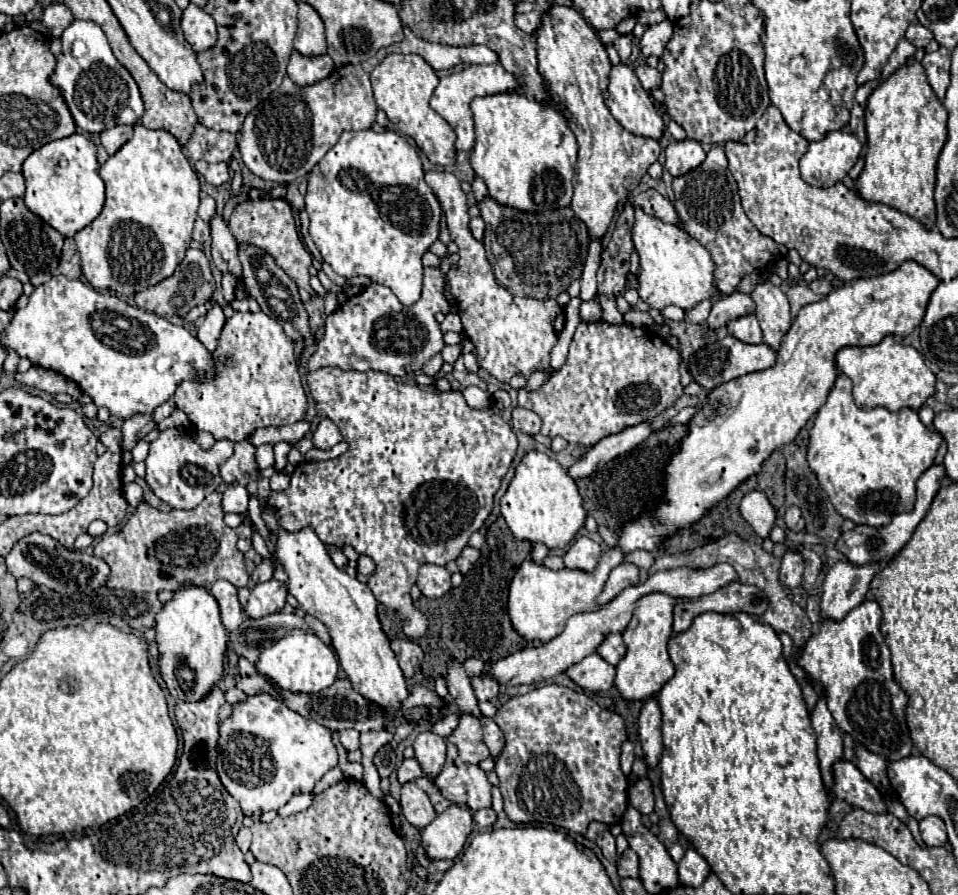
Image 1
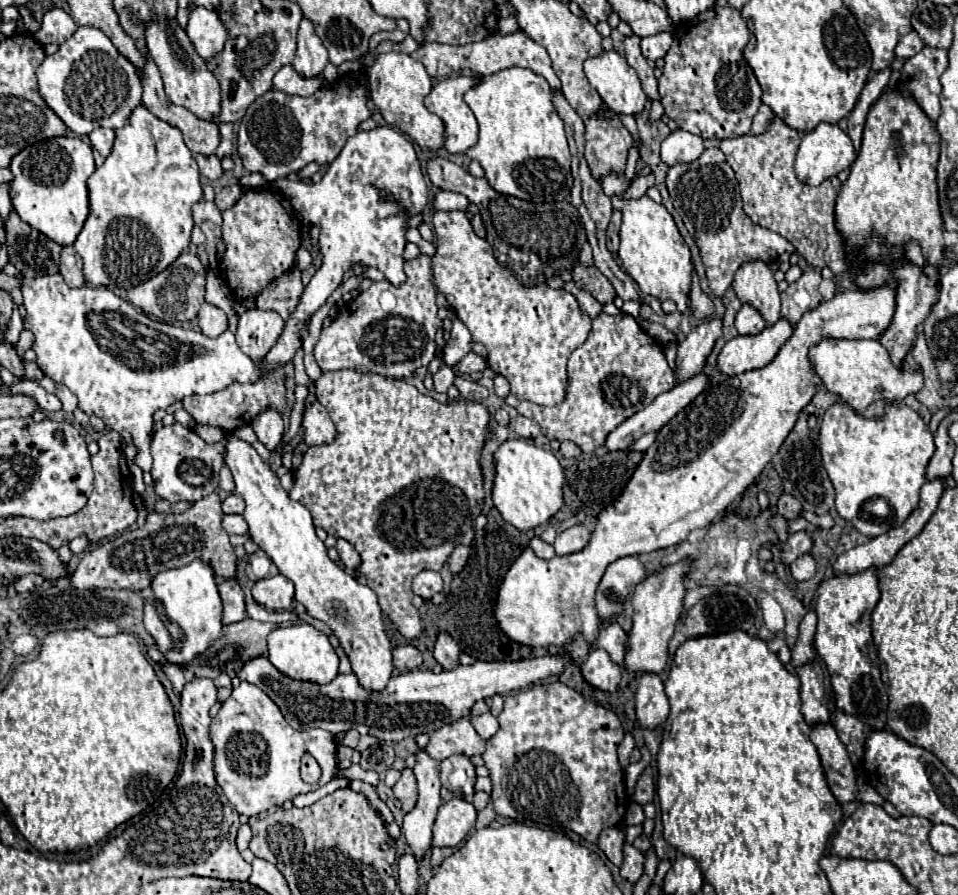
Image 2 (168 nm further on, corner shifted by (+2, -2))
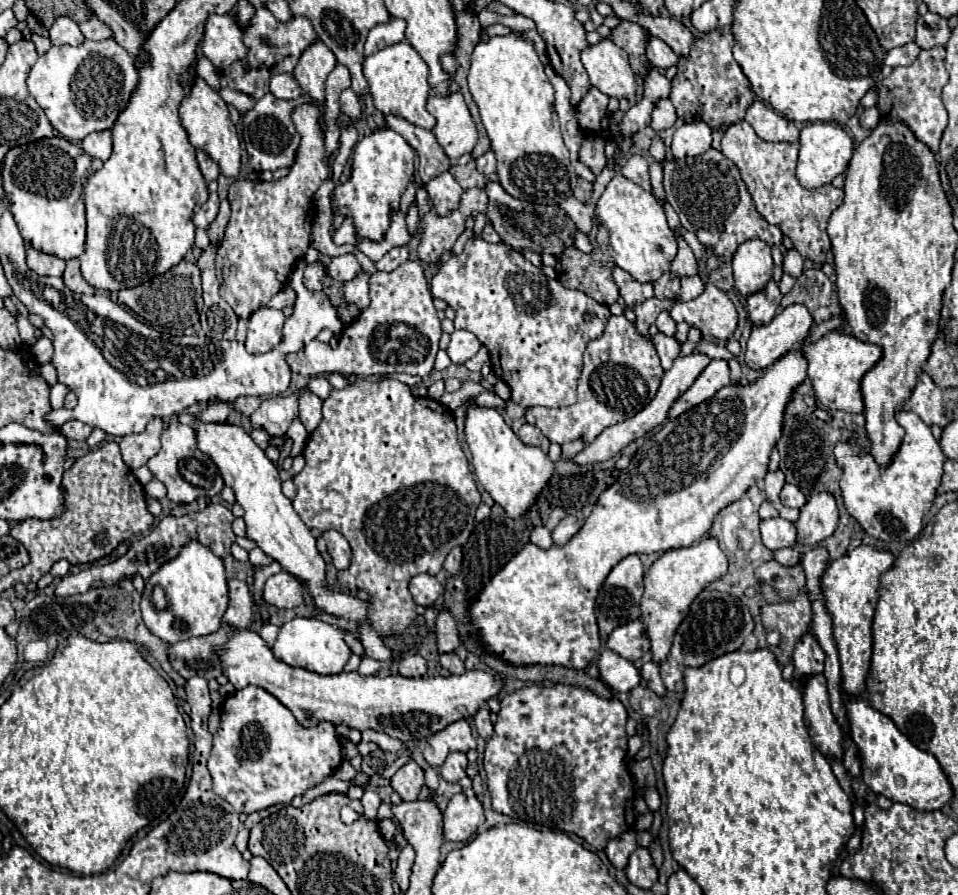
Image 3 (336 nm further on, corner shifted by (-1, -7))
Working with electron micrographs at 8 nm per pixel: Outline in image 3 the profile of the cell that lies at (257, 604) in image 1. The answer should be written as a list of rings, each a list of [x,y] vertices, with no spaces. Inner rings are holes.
[[[278,572],[266,580],[264,602],[282,610],[294,610],[302,604],[302,584],[288,572]]]

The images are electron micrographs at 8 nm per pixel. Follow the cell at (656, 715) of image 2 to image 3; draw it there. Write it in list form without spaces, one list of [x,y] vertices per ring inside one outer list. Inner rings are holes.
[[[644,662],[644,666],[640,668],[640,674],[642,674],[642,678],[646,680],[646,684],[648,684],[648,688],[656,694],[656,696],[666,696],[666,688],[664,688],[664,684],[662,684],[662,678],[660,678],[660,668],[654,664],[654,662]]]

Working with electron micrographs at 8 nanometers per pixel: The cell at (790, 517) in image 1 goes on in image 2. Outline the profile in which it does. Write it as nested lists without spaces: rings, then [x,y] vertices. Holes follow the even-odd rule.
[[[783,493],[777,501],[777,511],[785,517],[785,519],[797,519],[799,517],[799,511],[801,511],[801,503],[793,497],[793,495],[787,495]]]

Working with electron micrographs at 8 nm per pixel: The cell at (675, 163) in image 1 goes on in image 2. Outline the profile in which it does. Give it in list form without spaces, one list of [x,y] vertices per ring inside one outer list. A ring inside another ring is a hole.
[[[675,129],[671,135],[661,143],[661,159],[671,167],[675,163],[689,163],[695,161],[703,153],[703,139],[691,135],[689,131]]]

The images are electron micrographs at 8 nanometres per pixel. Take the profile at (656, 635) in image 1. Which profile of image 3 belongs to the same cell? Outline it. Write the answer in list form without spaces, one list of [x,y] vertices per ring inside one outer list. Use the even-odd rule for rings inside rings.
[[[704,538],[700,544],[690,548],[678,548],[664,552],[644,576],[644,594],[640,600],[640,622],[644,624],[644,634],[650,640],[652,662],[660,664],[666,660],[674,634],[690,610],[692,600],[714,580],[728,572],[728,558],[718,548],[714,538]]]

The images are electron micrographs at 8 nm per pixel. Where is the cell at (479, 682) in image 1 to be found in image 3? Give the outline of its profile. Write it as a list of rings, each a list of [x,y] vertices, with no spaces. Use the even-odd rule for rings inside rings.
[[[482,706],[482,708],[478,710],[478,714],[474,716],[474,724],[476,724],[478,734],[480,734],[484,740],[488,740],[488,738],[492,736],[494,728],[492,728],[492,722],[490,722],[490,708],[488,708],[488,706]]]

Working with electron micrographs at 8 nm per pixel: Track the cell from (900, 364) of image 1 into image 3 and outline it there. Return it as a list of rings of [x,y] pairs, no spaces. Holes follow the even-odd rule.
[[[830,332],[822,336],[816,344],[804,346],[804,356],[808,358],[808,378],[812,380],[818,400],[830,410],[844,410],[862,414],[864,400],[860,392],[862,378],[882,360],[882,348],[876,344],[866,344],[850,334]]]

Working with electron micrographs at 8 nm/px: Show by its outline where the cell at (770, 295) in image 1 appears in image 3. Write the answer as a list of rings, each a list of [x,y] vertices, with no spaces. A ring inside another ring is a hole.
[[[748,240],[746,244],[740,244],[738,252],[734,254],[732,268],[734,286],[744,298],[764,290],[772,280],[774,270],[770,246],[762,244],[762,240]]]

